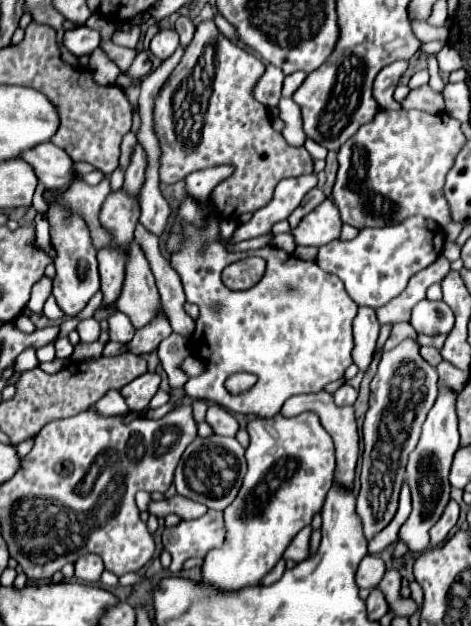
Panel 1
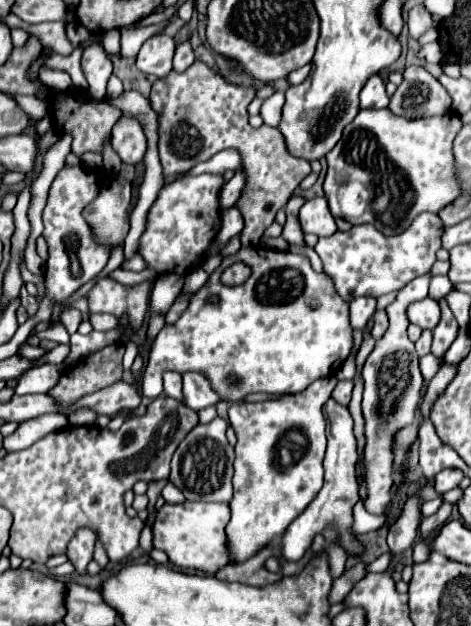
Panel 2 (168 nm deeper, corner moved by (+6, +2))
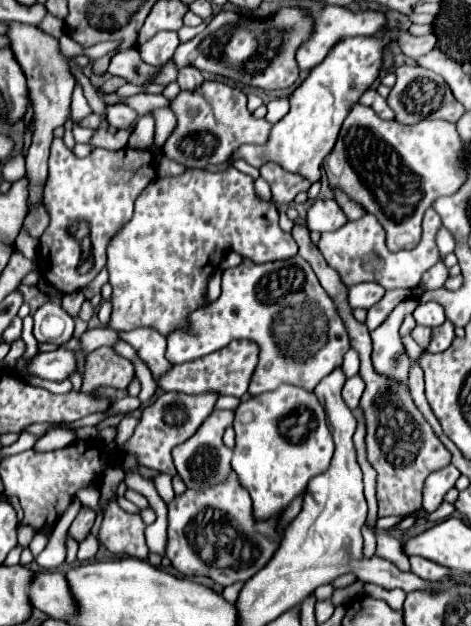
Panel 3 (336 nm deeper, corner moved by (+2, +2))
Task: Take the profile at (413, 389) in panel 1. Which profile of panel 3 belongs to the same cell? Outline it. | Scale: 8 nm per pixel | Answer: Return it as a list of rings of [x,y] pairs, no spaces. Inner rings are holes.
[[[406,298],[392,310],[388,320],[380,328],[370,332],[374,342],[374,350],[372,350],[374,370],[386,378],[392,378],[404,384],[408,384],[408,372],[410,372],[412,360],[406,354],[406,348],[402,344],[398,330],[402,326],[404,316],[412,314],[418,304],[420,304],[418,298]]]

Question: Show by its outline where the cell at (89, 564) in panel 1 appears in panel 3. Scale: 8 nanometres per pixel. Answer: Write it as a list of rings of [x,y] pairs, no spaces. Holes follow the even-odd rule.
[[[82,508],[82,510],[78,512],[78,516],[76,516],[76,520],[72,522],[70,530],[68,530],[70,538],[74,538],[76,542],[82,542],[82,540],[90,534],[92,524],[94,524],[94,512],[88,510],[88,508]]]

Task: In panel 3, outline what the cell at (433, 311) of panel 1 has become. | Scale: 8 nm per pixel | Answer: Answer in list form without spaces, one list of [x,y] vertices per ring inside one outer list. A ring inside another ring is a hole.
[[[438,302],[420,304],[420,306],[414,310],[414,320],[416,320],[420,326],[428,326],[428,328],[440,326],[440,324],[446,320],[444,308],[442,308]]]

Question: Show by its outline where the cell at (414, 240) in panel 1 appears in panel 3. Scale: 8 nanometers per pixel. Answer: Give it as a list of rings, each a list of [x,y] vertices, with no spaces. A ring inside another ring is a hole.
[[[428,210],[424,214],[422,222],[422,240],[416,248],[412,250],[400,250],[400,252],[390,252],[384,242],[384,228],[372,214],[364,214],[356,222],[346,222],[342,228],[336,232],[326,232],[322,234],[318,248],[324,256],[324,260],[338,272],[342,284],[350,288],[352,284],[362,284],[362,282],[376,282],[386,290],[394,288],[416,288],[420,284],[420,278],[426,270],[430,270],[436,260],[440,258],[438,246],[436,246],[436,234],[442,228],[442,220],[436,210]]]

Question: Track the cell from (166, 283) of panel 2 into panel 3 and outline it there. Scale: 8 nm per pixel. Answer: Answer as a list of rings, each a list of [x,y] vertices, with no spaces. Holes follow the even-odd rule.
[[[138,328],[132,332],[124,332],[118,334],[124,342],[128,342],[138,356],[148,364],[148,368],[152,370],[152,376],[156,378],[156,382],[168,374],[168,370],[172,368],[172,364],[164,358],[164,350],[166,350],[166,338],[154,330],[154,328]]]

